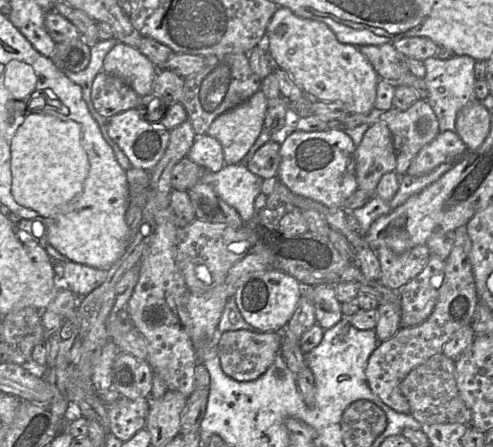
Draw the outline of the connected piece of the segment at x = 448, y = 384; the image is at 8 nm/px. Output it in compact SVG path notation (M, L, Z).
M442 353L412 369L401 381L400 389L408 401L410 415L422 425L470 424L471 411L461 398L456 384L455 361Z

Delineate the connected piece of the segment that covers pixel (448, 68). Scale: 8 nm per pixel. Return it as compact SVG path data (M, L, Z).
M454 56L448 59L430 57L423 61L426 67L424 80L429 89L428 102L432 106L439 121L439 129L456 131L456 120L459 111L469 102L477 100L474 73L476 60L471 56Z

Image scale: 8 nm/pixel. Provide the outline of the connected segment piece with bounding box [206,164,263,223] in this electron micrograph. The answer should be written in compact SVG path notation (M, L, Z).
M244 164L225 165L216 173L206 172L206 179L227 204L237 210L244 223L256 214L255 198L261 193L263 179Z

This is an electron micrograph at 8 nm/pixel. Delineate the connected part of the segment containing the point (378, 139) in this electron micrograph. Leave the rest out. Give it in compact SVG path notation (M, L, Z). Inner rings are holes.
M378 120L365 132L356 149L356 176L358 189L365 191L371 198L376 195L377 185L383 175L396 172L397 160L392 134L388 125Z

